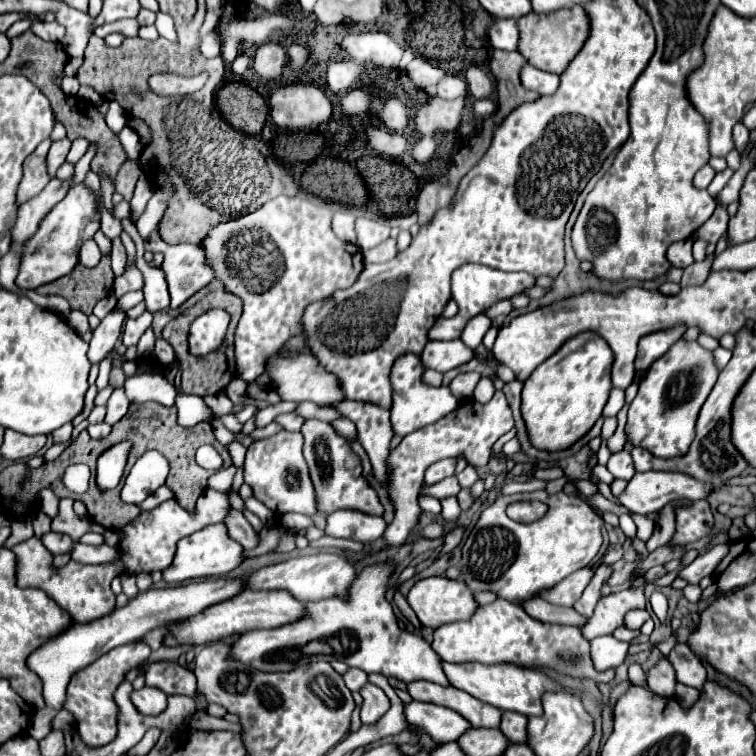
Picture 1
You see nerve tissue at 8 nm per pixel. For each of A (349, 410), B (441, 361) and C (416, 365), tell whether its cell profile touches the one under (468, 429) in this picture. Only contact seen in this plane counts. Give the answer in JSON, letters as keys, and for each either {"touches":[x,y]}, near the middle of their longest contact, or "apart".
{"A":{"touches":[386,468]},"B":"apart","C":{"touches":[435,421]}}

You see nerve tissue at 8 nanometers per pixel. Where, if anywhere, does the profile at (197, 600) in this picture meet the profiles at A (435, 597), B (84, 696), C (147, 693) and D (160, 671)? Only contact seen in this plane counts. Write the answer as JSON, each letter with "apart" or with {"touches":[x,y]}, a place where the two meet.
{"A":"apart","B":{"touches":[91,663]},"C":"apart","D":"apart"}

